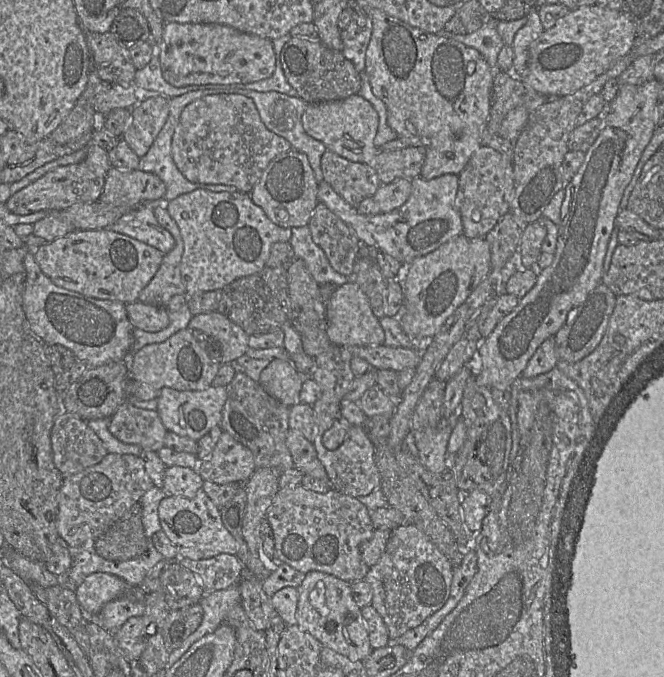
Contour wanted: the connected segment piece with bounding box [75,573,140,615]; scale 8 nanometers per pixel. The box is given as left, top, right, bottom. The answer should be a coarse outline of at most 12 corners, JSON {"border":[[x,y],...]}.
{"border":[[93,573],[75,593],[86,615],[107,603],[131,587],[116,575]]}

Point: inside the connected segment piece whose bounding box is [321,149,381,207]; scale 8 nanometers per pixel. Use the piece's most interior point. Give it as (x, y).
(354, 181)

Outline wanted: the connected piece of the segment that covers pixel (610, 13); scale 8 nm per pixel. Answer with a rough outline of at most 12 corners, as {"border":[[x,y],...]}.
{"border":[[576,7],[531,44],[521,80],[570,95],[630,51],[621,10]]}

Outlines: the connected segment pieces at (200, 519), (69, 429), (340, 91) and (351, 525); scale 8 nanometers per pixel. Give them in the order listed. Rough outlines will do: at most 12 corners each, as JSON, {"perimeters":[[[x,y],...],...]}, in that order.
{"perimeters":[[[204,491],[166,496],[161,530],[183,559],[237,555]],[[65,411],[51,444],[63,477],[108,454],[87,422]],[[292,37],[280,58],[307,103],[360,90],[361,73],[319,39]],[[279,489],[275,560],[350,584],[369,567],[370,510],[335,489]]]}

